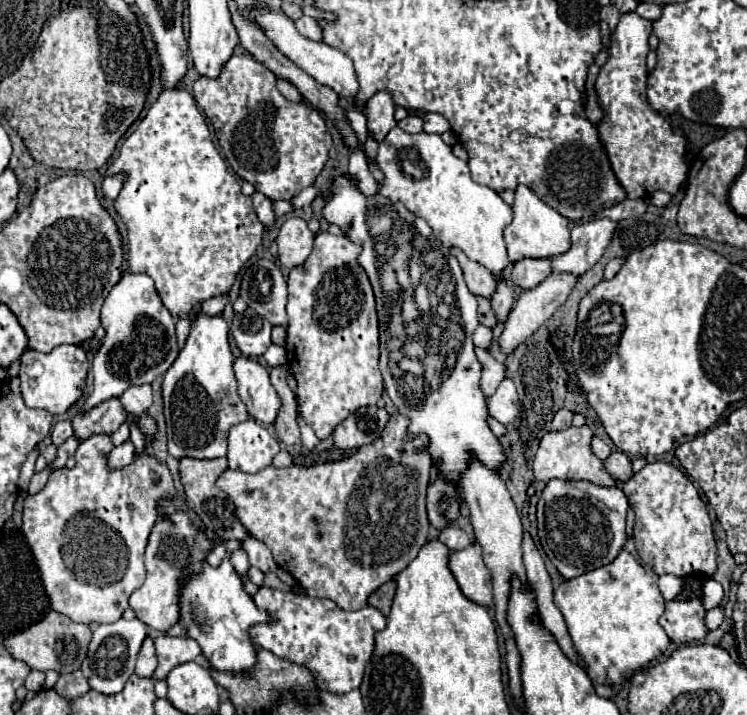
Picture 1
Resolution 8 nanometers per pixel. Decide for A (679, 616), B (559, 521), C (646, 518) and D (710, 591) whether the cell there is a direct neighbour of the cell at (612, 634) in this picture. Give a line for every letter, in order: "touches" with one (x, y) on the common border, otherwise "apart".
A: touches (661, 625)
B: touches (596, 567)
C: touches (646, 566)
D: apart

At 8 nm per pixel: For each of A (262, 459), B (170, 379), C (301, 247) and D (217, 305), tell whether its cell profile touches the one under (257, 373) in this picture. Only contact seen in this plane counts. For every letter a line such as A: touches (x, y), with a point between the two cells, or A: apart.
A: touches (258, 421)
B: touches (237, 390)
C: apart
D: apart

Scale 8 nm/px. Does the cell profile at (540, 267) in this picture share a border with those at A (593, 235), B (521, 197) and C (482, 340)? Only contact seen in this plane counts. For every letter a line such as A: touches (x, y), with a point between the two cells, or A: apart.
A: touches (550, 266)
B: touches (532, 257)
C: apart

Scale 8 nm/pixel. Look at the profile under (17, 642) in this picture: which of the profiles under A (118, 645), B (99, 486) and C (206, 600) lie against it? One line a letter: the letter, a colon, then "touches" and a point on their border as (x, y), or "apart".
A: touches (86, 651)
B: touches (68, 617)
C: apart

